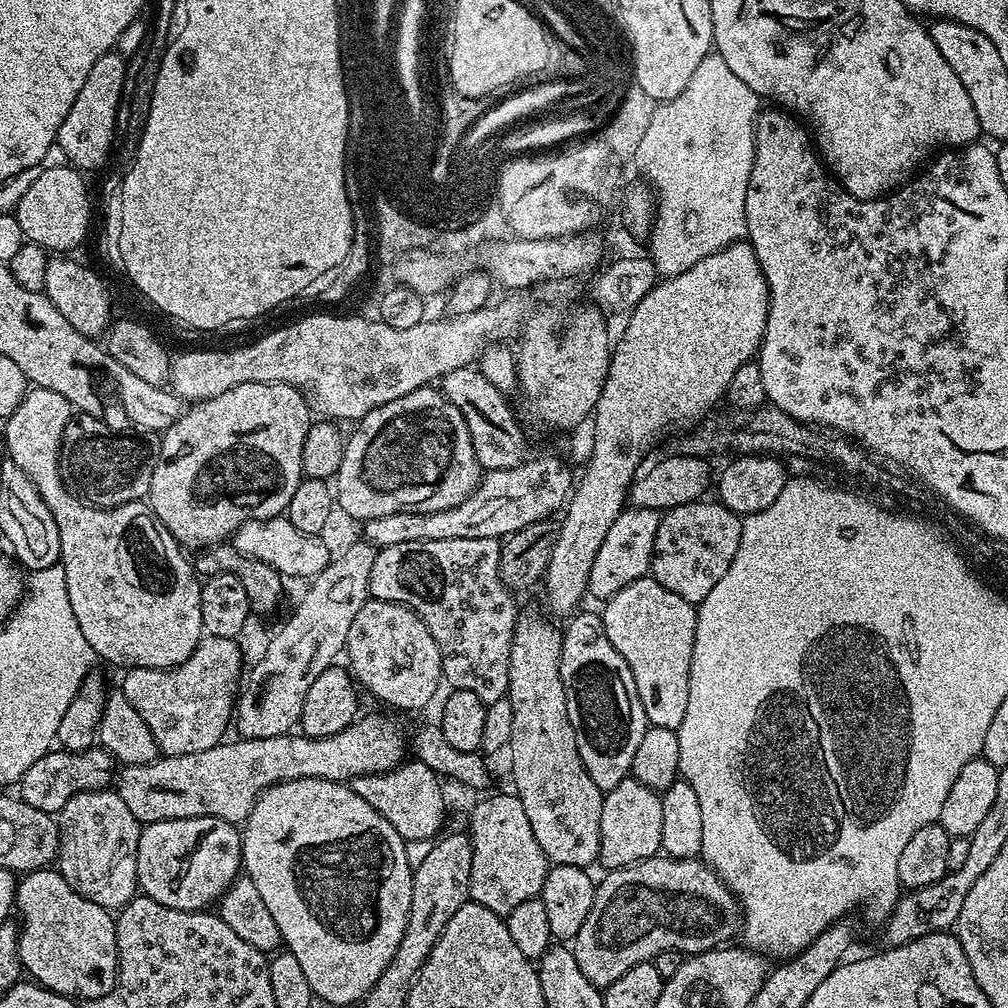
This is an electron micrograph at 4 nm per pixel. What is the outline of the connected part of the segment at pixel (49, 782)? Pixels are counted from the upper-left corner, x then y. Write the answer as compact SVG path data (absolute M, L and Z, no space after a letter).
M99 746L87 748L84 752L53 750L38 758L38 762L34 762L30 770L26 770L18 785L18 795L27 804L34 806L34 810L59 814L66 802L70 802L70 798L74 798L79 792L99 792L107 789L111 785L108 783L111 780L113 783L117 772L117 761Z

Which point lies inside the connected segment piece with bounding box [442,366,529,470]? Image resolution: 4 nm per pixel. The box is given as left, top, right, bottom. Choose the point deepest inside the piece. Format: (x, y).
(499, 442)

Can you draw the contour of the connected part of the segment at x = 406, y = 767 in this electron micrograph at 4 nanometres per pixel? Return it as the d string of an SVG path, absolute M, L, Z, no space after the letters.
M415 758L405 759L397 768L388 772L354 776L350 786L358 798L370 802L404 841L432 840L441 835L444 824L444 792L440 789L441 777L430 766Z

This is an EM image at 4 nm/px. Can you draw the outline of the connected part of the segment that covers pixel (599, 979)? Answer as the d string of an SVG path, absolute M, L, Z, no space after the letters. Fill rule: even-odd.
M657 854L640 860L637 864L631 864L625 868L613 868L607 873L608 877L602 879L596 885L596 893L594 894L594 906L590 906L590 914L586 914L586 922L582 922L582 930L578 930L574 941L574 951L576 953L576 961L582 974L586 974L586 978L590 978L590 982L598 989L606 989L614 982L618 982L618 978L622 978L622 974L626 974L626 970L630 970L630 966L638 966L655 961L658 954L663 952L679 952L681 954L695 954L697 952L711 952L713 948L718 948L729 943L728 940L732 935L739 933L742 928L742 909L740 901L736 895L726 887L720 877L704 863L703 859L693 858L690 860L679 860L667 854Z

